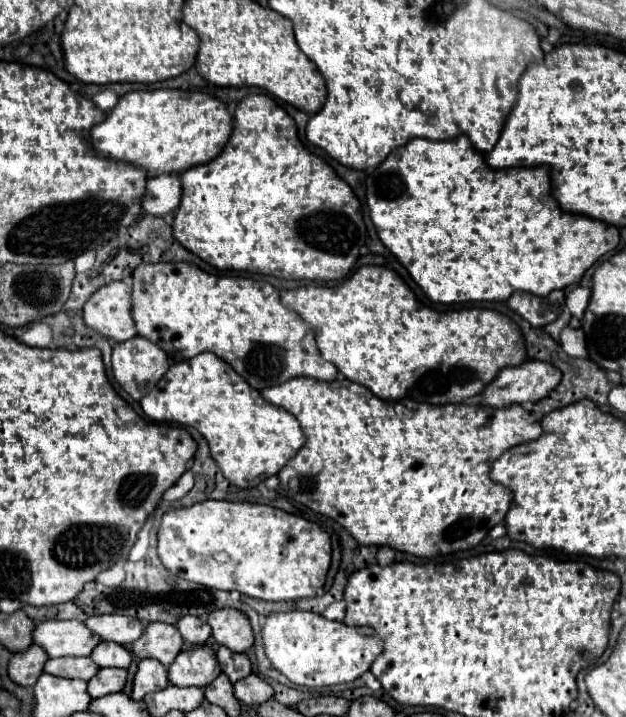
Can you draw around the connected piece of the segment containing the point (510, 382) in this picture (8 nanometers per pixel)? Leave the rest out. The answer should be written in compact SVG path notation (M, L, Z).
M525 361L523 365L503 369L499 377L483 391L481 405L491 407L511 407L513 403L537 403L557 383L561 381L561 371L545 361Z

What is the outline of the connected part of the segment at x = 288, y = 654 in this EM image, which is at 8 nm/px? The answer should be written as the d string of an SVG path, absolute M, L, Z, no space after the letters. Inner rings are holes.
M311 611L271 613L263 625L265 653L291 683L303 687L323 687L349 683L369 671L371 663L383 651L383 639L371 627L349 627L341 621L329 621Z

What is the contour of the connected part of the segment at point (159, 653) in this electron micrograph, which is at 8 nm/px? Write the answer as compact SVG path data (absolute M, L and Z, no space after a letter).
M149 623L149 627L141 635L141 639L137 639L133 643L133 653L139 659L153 657L153 659L161 661L165 667L169 667L175 661L175 657L179 655L181 647L183 647L183 639L181 639L181 633L177 633L175 625Z

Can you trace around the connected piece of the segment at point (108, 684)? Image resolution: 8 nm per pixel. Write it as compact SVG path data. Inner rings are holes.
M99 669L99 673L89 679L89 695L93 699L109 695L109 693L119 693L123 691L127 683L127 669Z

